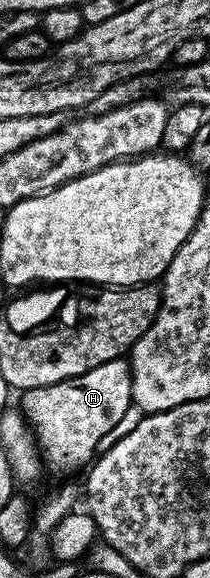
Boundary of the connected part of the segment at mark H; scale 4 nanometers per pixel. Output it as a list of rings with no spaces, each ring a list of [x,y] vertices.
[[[125,357],[108,360],[108,364],[100,364],[88,372],[75,378],[60,380],[60,384],[48,384],[44,388],[32,388],[21,391],[20,409],[26,422],[34,432],[34,441],[38,443],[41,461],[50,470],[58,474],[70,474],[73,470],[89,467],[98,454],[97,444],[102,436],[116,427],[124,414],[132,405],[132,376],[130,364]]]

